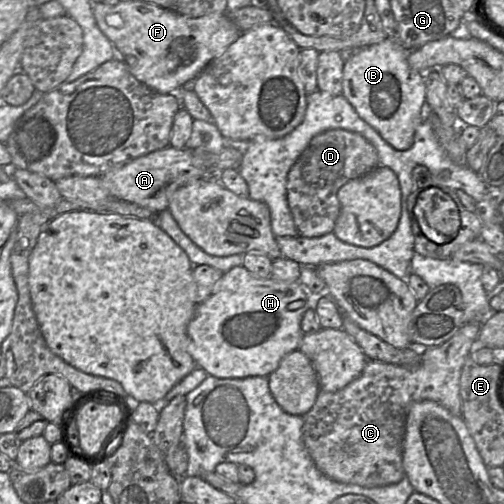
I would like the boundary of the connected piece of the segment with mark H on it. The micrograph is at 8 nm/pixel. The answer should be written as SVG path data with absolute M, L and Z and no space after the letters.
M243 265L234 267L218 280L211 295L198 304L187 327L187 351L197 367L217 378L268 377L287 354L298 349L304 335L300 328L302 316L306 310L315 308L320 296L324 295L314 294L300 281L258 278Z

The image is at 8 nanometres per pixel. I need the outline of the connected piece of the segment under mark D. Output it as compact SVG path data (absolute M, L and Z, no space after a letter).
M334 129L313 137L287 176L287 202L298 236L320 237L333 232L340 213L338 190L349 180L364 176L379 165L375 148L358 133Z

